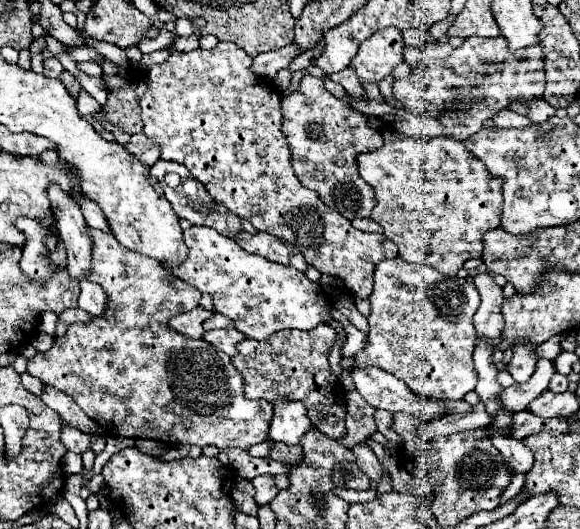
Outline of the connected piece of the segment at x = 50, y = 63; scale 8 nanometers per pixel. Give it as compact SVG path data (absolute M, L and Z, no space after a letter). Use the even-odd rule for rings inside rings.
M46 58L44 60L44 76L48 78L60 78L64 72L62 64L56 60L56 58Z

